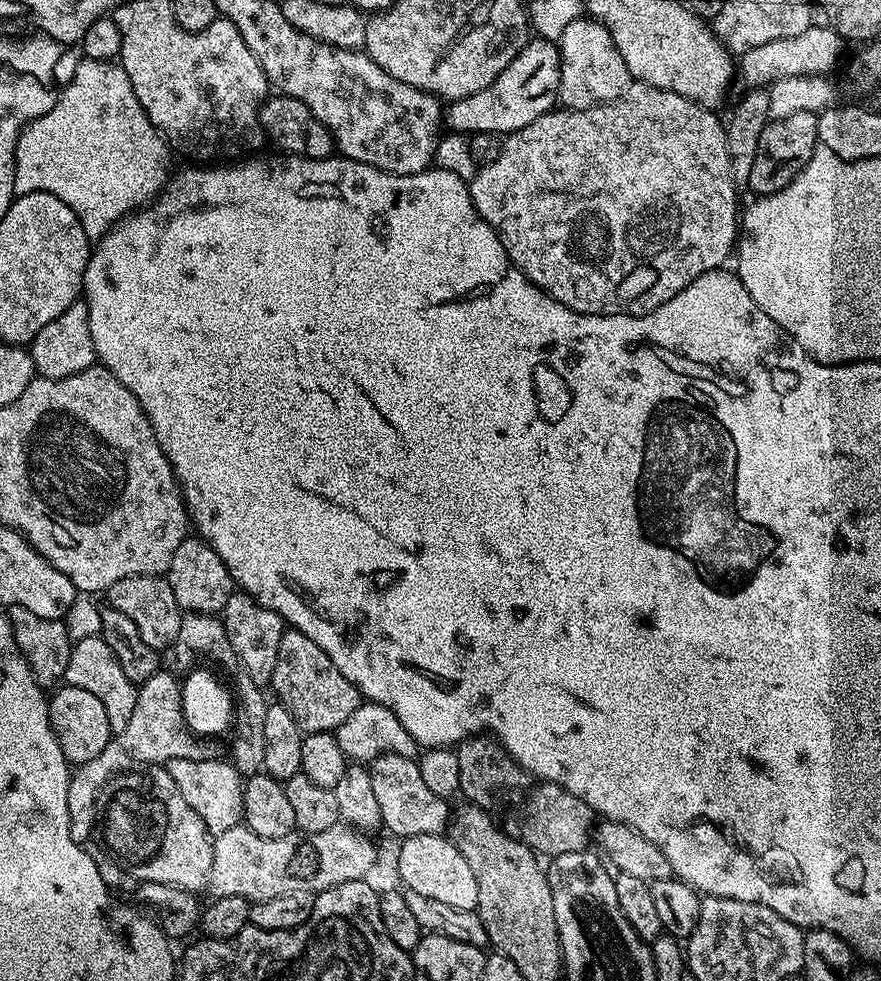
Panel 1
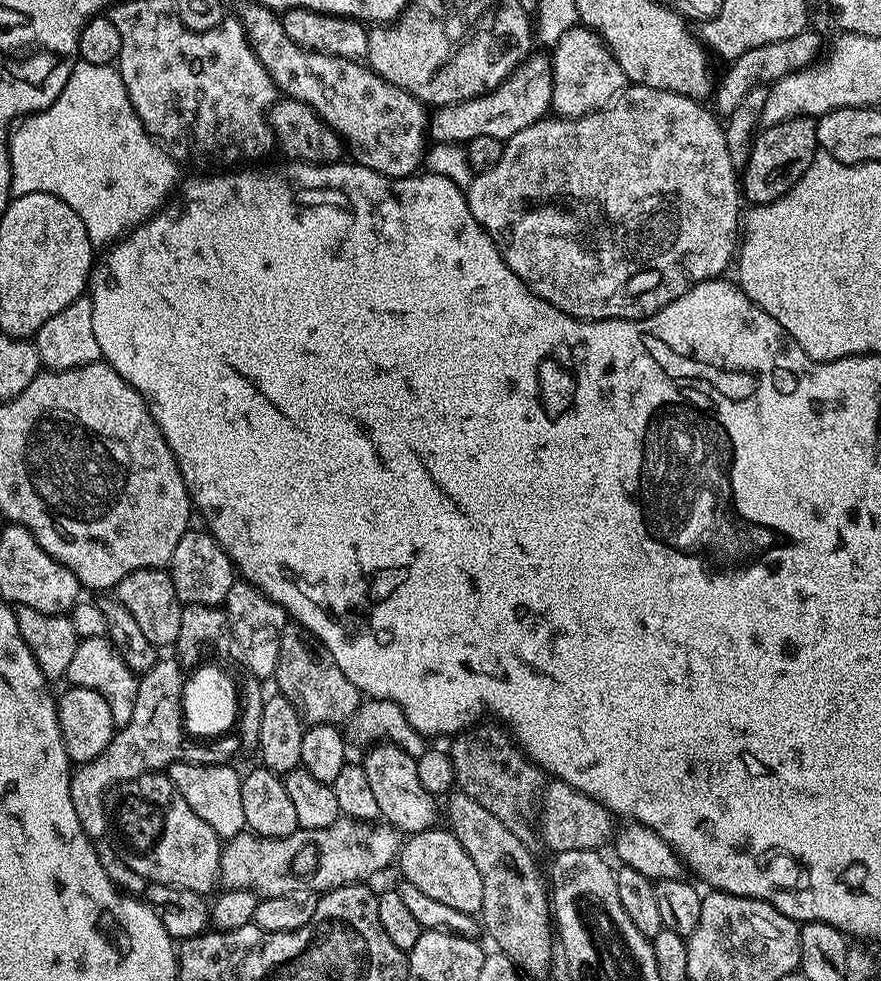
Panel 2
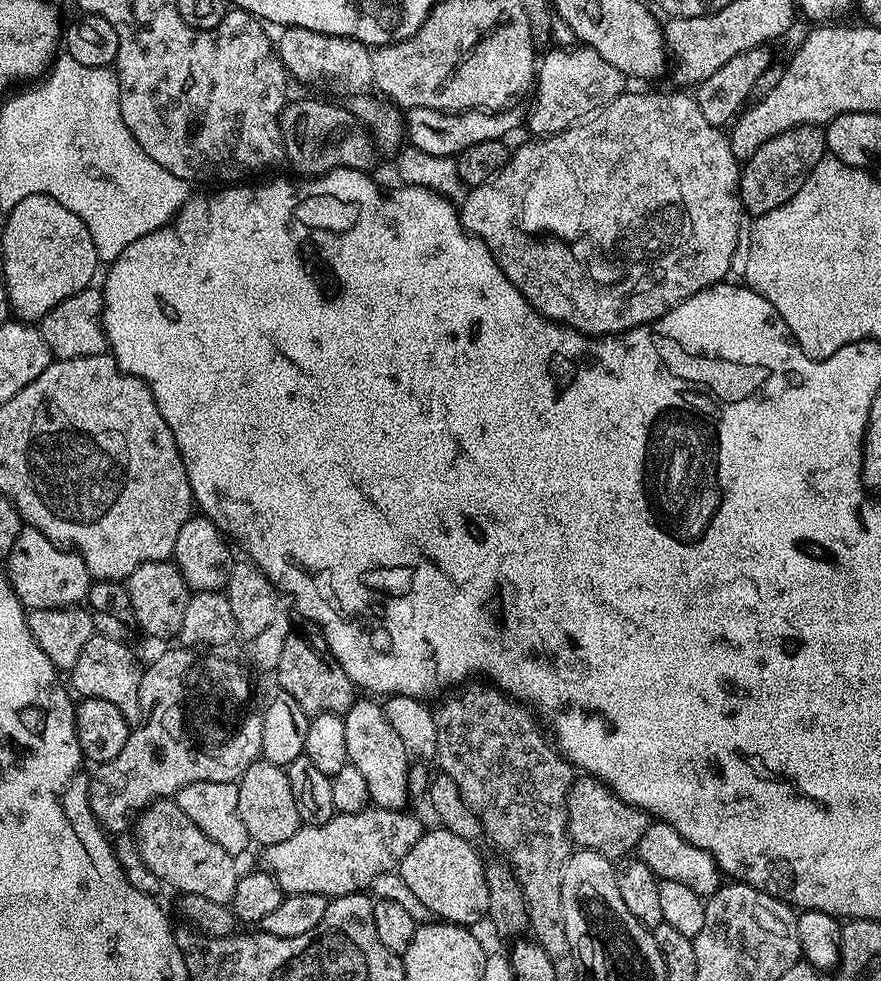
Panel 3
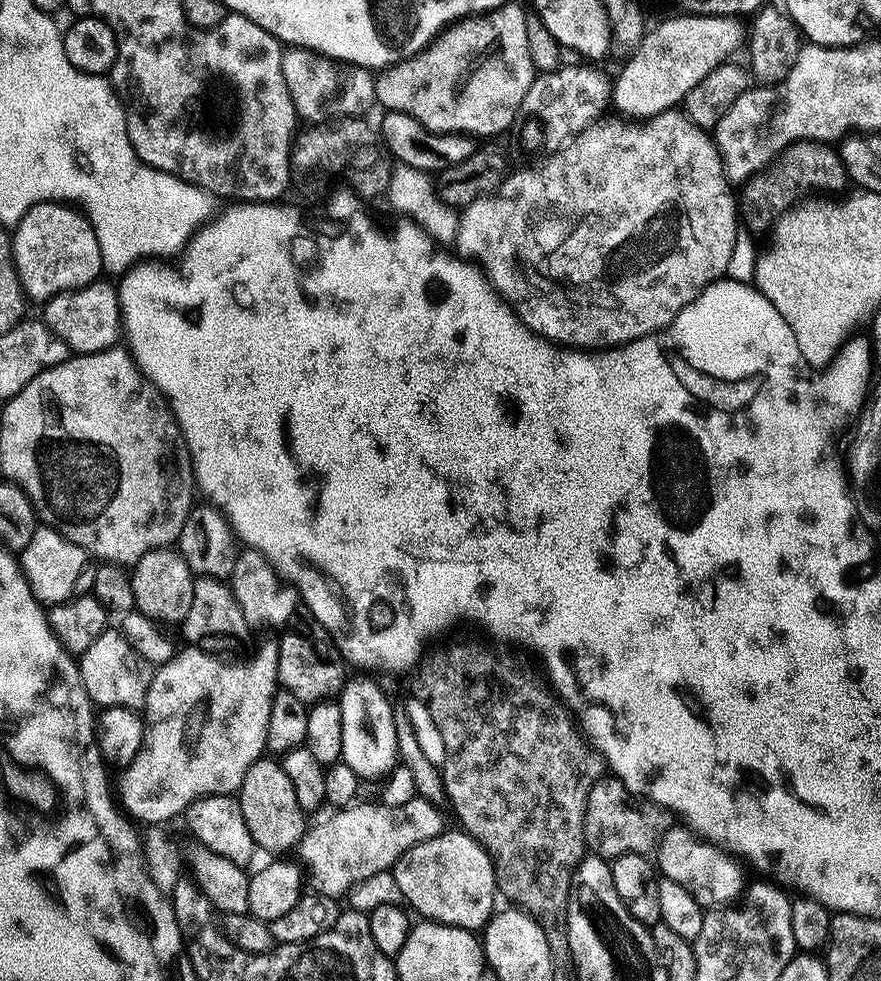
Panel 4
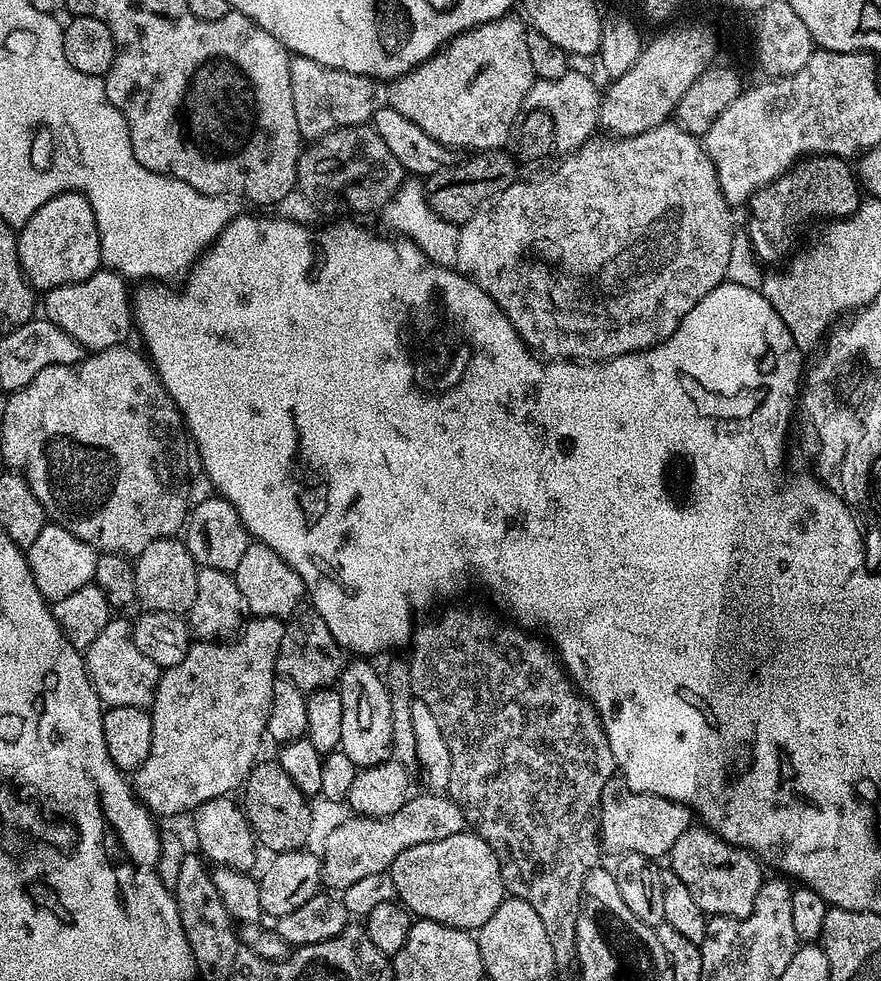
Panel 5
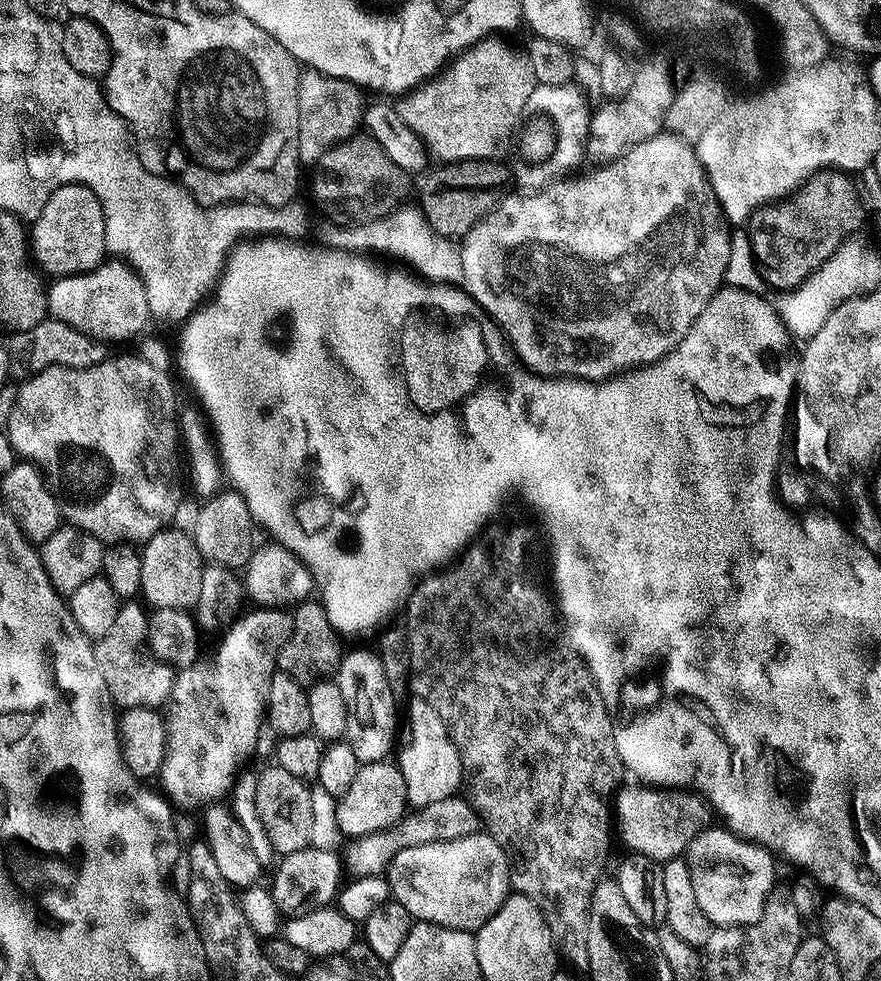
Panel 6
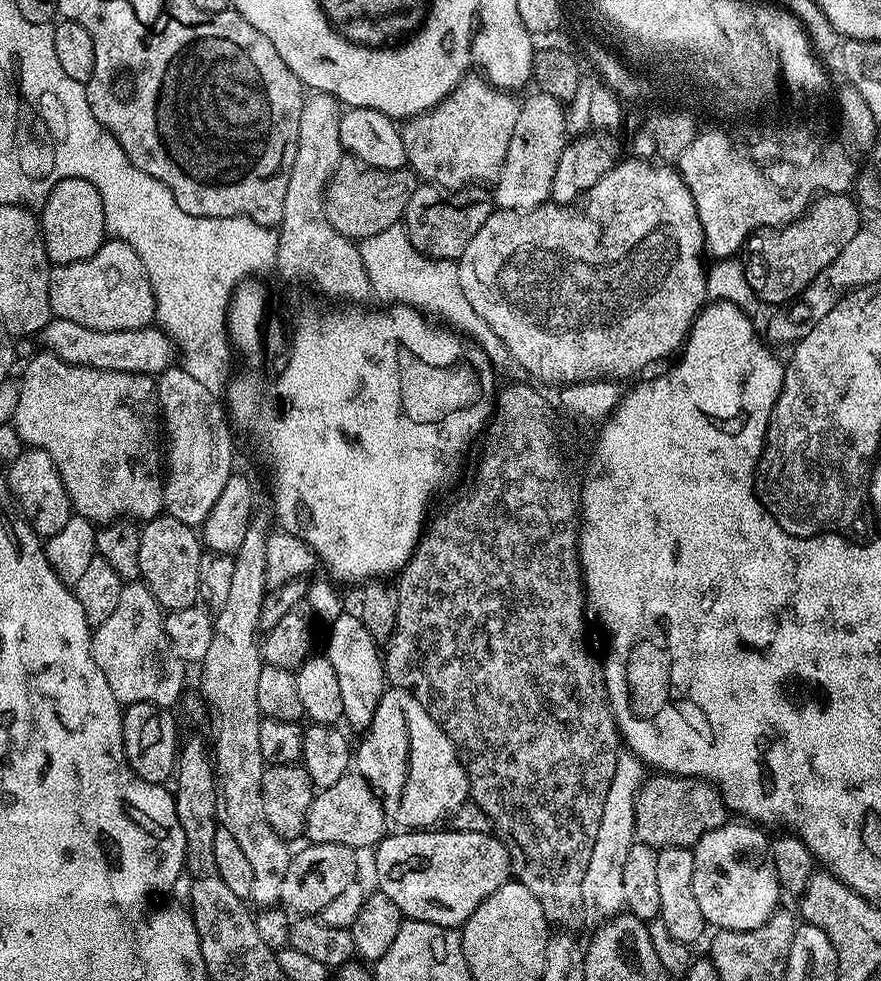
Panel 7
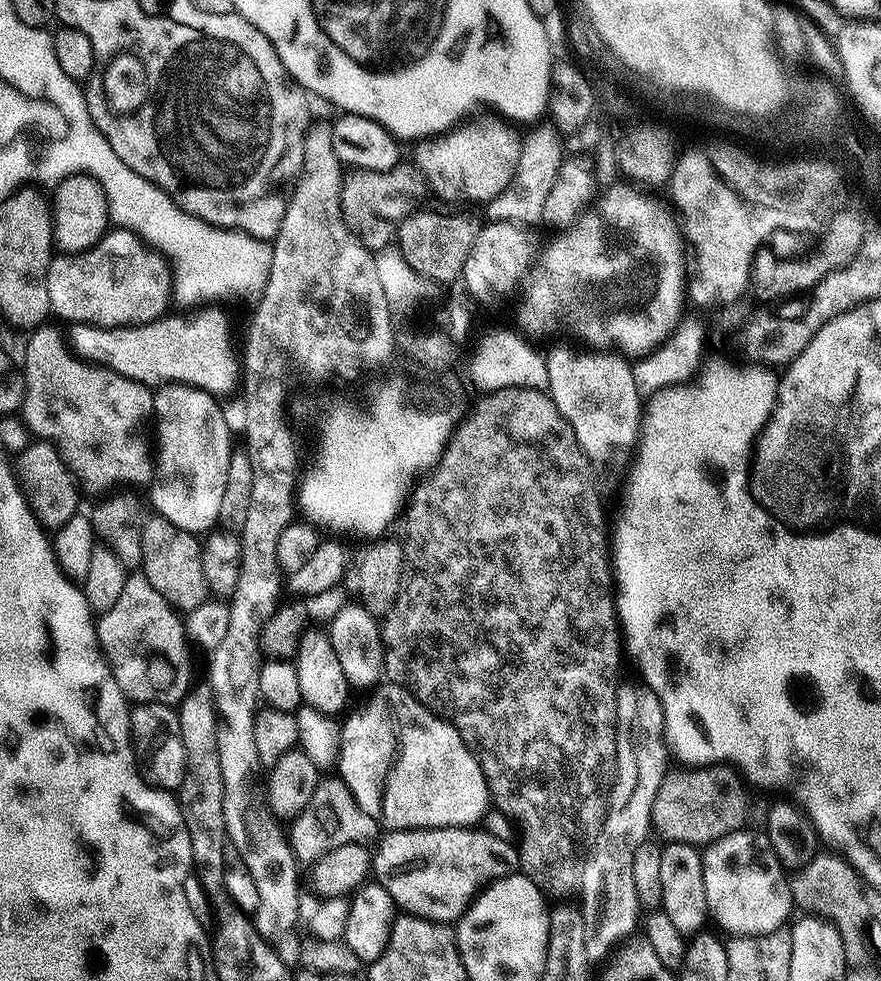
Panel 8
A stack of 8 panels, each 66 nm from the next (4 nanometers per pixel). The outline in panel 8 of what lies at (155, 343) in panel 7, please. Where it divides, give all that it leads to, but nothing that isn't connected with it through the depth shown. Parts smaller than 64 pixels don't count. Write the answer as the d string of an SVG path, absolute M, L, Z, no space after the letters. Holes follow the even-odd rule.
M204 306L191 315L165 314L159 320L131 324L125 328L99 328L93 324L69 323L66 339L69 348L80 359L114 370L126 378L134 378L134 382L139 384L192 384L211 392L217 398L224 398L227 392L235 388L237 391L242 364L237 349L236 352L232 349L228 320L218 309L216 306Z

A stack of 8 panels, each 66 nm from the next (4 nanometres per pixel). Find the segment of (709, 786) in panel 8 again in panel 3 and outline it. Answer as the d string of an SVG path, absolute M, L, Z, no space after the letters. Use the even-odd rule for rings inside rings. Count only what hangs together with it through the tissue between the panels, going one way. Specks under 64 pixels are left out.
M580 778L568 789L568 839L576 848L589 848L609 858L623 858L639 845L642 834L648 829L650 817L647 812L632 807L618 798L612 789L591 778Z

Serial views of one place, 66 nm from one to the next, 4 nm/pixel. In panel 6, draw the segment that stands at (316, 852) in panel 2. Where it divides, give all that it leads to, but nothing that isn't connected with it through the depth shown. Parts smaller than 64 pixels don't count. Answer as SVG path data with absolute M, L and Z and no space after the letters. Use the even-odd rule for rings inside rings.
M457 794L442 798L442 802L430 802L430 806L409 811L395 826L383 832L371 832L347 841L348 849L343 849L342 863L349 877L379 876L388 864L406 846L422 846L435 840L466 838L481 831L482 821L472 803L463 795Z

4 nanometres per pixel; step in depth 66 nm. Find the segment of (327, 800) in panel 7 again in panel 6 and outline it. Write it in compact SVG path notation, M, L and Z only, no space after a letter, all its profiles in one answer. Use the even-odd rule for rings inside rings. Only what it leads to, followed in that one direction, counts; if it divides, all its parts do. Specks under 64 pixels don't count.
M388 762L361 764L354 774L354 782L335 801L336 824L345 832L345 837L355 838L371 832L383 832L393 827L406 812L405 777Z

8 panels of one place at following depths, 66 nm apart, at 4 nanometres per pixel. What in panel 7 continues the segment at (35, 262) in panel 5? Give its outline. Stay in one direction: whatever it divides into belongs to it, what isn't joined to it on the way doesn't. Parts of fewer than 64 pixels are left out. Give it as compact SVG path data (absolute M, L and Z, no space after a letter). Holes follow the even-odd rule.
M82 178L59 180L54 190L50 190L50 194L44 199L42 211L38 216L40 233L44 235L46 254L53 265L82 262L93 256L104 244L106 229L102 194L89 180Z

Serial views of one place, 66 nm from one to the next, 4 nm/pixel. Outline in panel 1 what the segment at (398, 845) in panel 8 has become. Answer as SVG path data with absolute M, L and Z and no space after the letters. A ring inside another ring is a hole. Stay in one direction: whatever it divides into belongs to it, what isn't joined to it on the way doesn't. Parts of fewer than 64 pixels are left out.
M418 834L407 837L401 844L404 845L396 856L396 868L400 871L400 880L408 892L423 894L425 898L434 898L446 906L454 906L467 912L477 907L478 878L470 870L462 851L447 835Z

